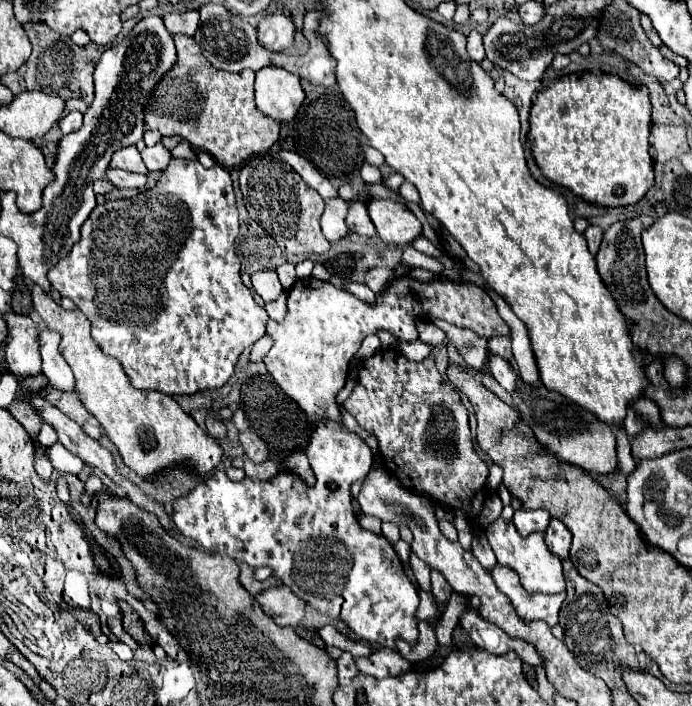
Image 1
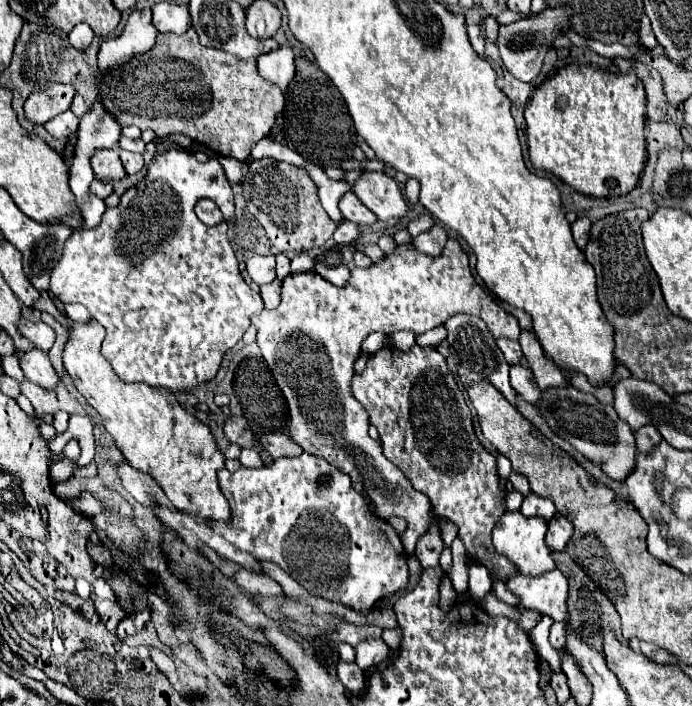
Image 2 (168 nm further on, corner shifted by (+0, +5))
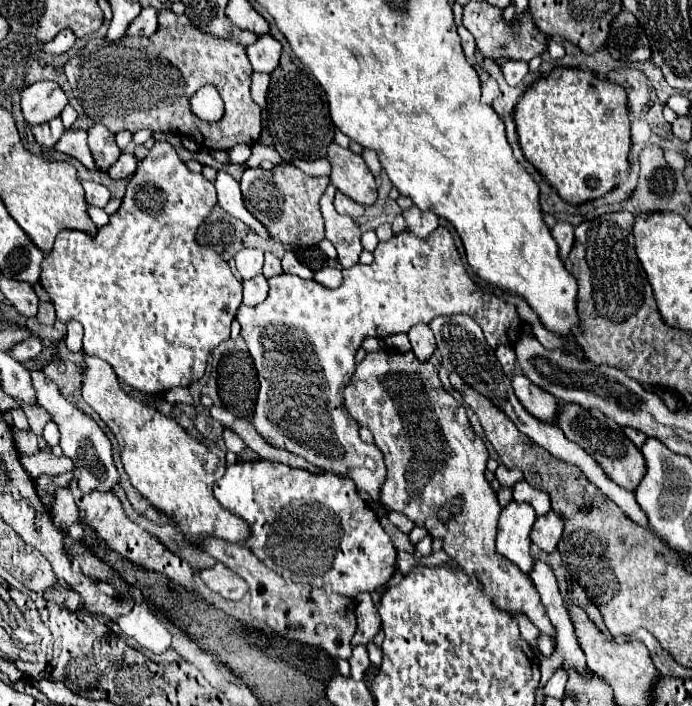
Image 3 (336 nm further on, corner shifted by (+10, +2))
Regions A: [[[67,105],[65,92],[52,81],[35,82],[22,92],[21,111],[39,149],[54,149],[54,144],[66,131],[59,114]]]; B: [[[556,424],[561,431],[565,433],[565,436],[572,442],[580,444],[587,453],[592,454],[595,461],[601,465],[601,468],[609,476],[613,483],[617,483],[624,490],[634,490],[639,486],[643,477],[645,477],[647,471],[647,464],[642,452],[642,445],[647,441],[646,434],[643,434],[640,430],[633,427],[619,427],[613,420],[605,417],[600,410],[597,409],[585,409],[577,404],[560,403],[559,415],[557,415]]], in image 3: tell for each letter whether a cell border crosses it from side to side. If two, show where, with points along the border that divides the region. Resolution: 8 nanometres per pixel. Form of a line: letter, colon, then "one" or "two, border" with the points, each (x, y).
A: two, border (58, 117), (53, 117), (43, 123), (30, 126)
B: two, border (622, 427), (622, 431), (641, 448)

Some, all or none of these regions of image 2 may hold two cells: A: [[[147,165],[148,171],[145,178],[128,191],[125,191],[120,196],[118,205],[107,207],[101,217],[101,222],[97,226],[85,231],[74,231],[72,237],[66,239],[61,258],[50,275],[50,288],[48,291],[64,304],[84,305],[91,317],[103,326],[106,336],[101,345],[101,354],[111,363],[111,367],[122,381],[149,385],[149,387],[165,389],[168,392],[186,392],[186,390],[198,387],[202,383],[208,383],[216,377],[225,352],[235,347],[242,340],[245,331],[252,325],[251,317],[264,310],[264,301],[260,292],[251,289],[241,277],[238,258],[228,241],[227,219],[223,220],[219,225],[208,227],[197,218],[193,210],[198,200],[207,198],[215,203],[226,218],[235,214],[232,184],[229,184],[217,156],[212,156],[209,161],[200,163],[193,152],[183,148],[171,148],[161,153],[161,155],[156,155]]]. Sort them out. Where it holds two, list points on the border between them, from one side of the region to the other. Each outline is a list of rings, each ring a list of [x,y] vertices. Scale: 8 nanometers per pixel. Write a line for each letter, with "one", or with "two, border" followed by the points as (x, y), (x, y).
A: one

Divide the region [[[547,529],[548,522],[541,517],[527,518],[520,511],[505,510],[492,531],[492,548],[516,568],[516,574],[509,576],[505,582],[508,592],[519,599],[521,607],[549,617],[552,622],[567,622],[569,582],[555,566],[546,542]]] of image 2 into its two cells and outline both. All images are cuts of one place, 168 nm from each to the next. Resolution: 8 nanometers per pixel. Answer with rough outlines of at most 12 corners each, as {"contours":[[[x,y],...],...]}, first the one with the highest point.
{"contours":[[[520,511],[500,514],[492,548],[516,574],[556,568],[548,522]],[[559,569],[512,574],[508,592],[524,609],[567,622],[569,582]]]}

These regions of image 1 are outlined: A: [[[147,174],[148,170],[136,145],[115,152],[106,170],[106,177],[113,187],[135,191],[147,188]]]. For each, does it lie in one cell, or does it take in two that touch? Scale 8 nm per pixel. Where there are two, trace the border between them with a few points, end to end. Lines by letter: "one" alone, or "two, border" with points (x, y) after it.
A: two, border (110, 166), (128, 170), (146, 175)

